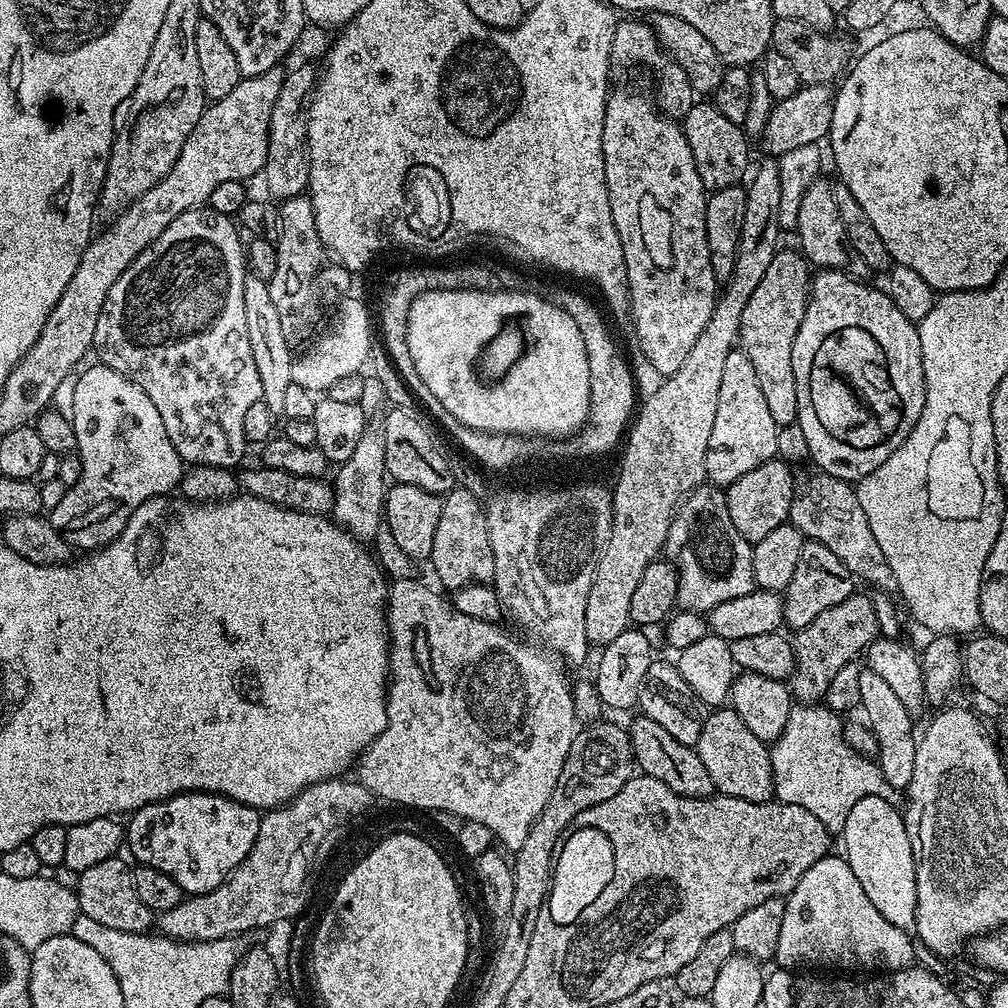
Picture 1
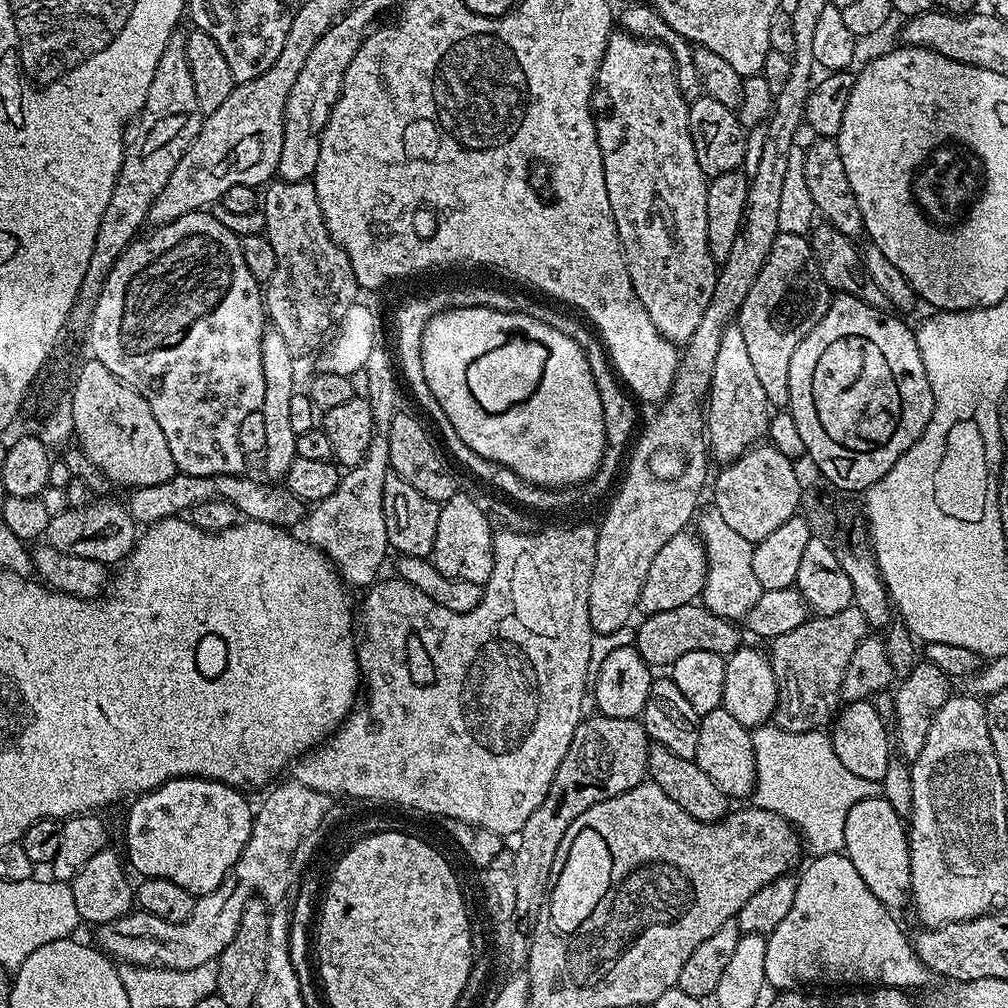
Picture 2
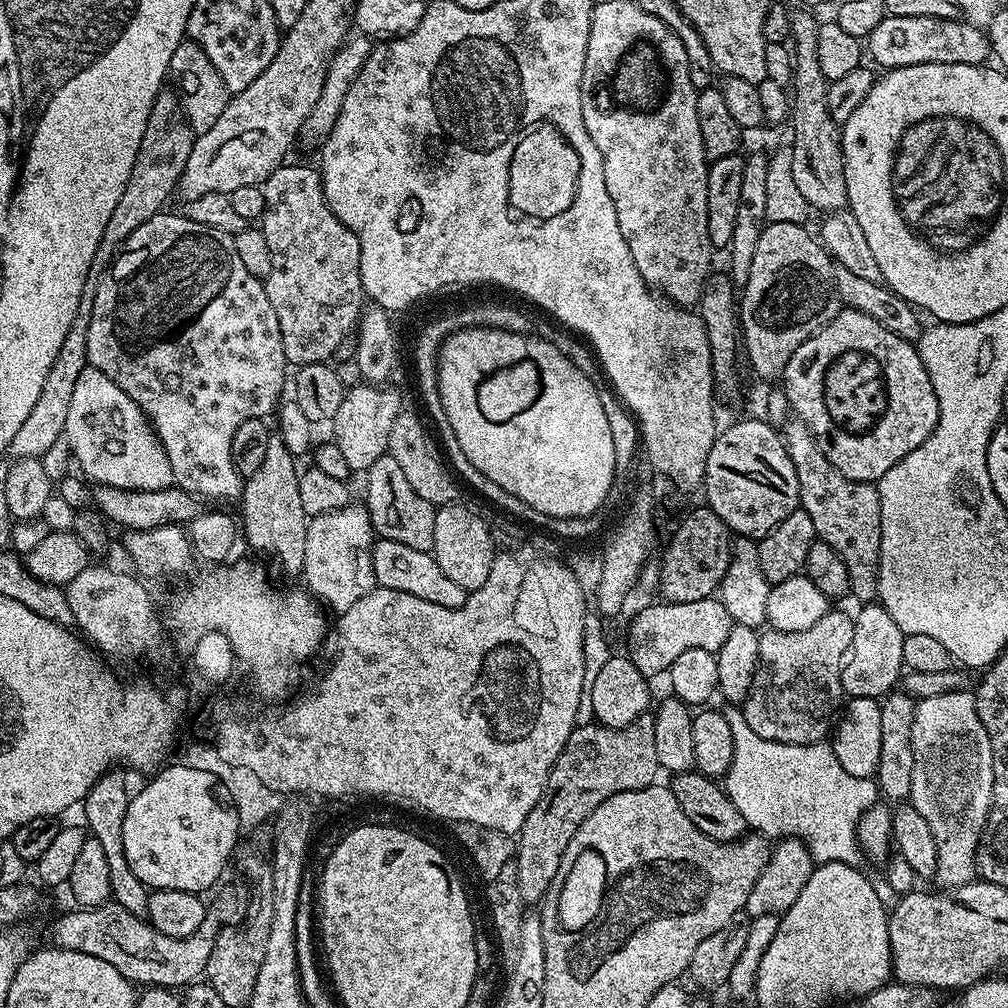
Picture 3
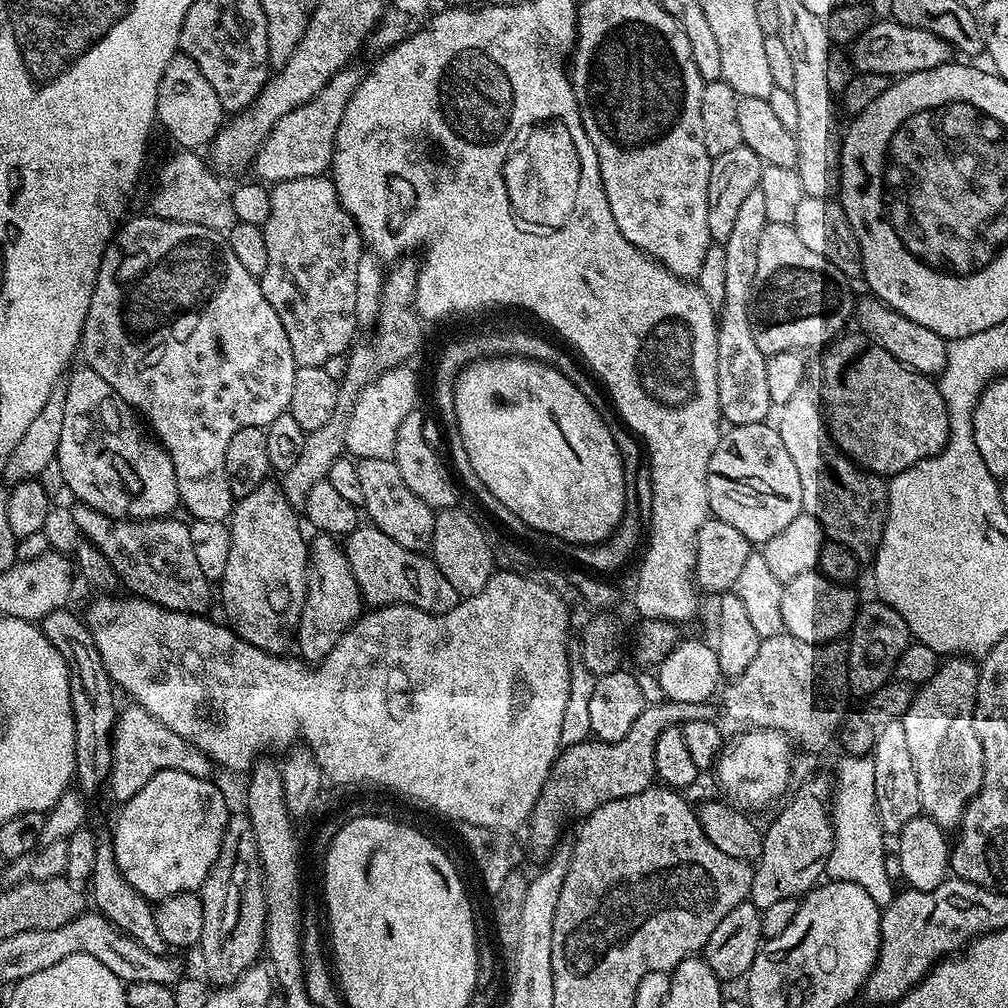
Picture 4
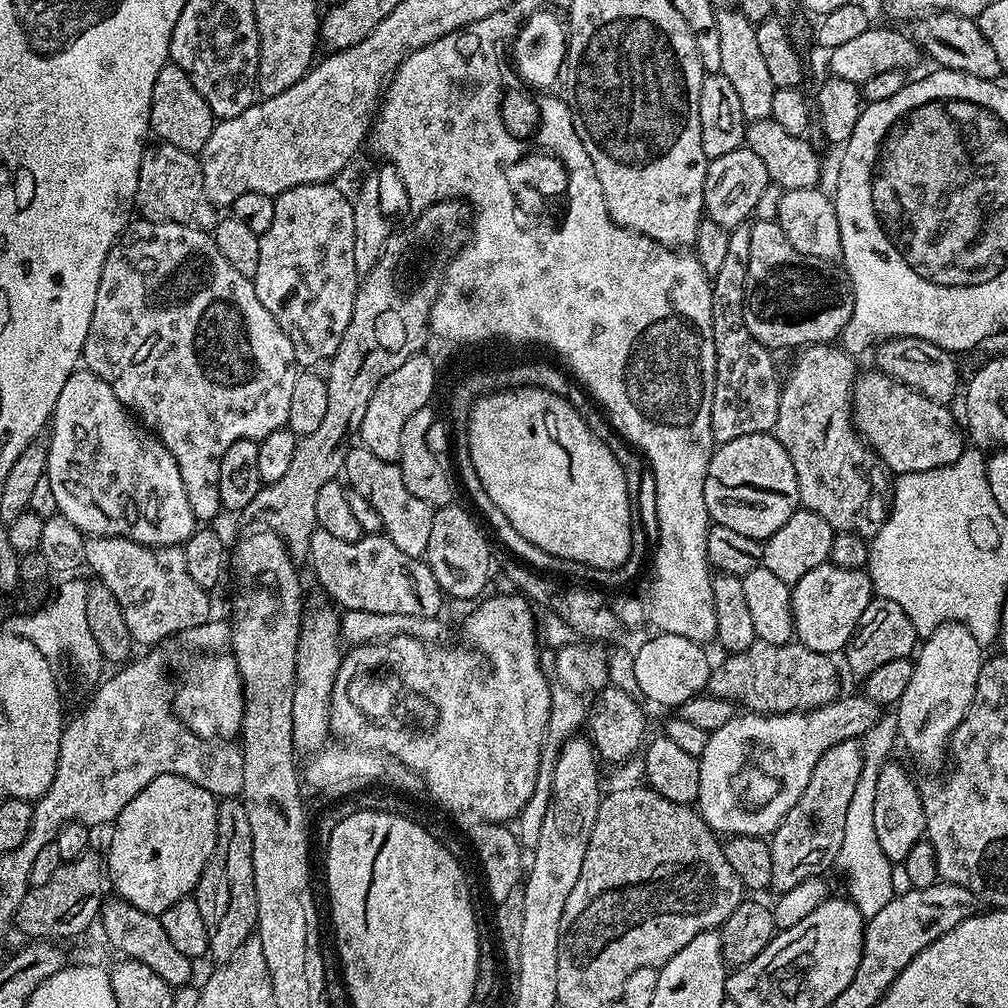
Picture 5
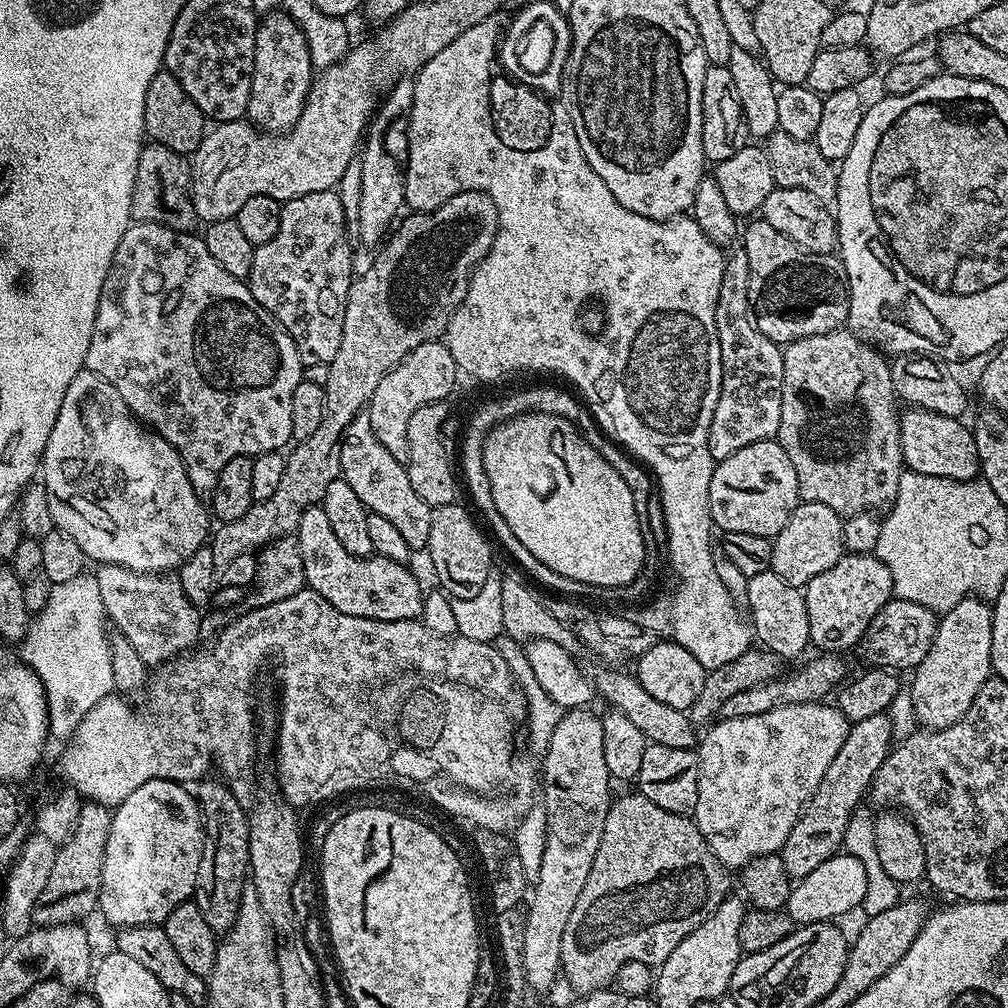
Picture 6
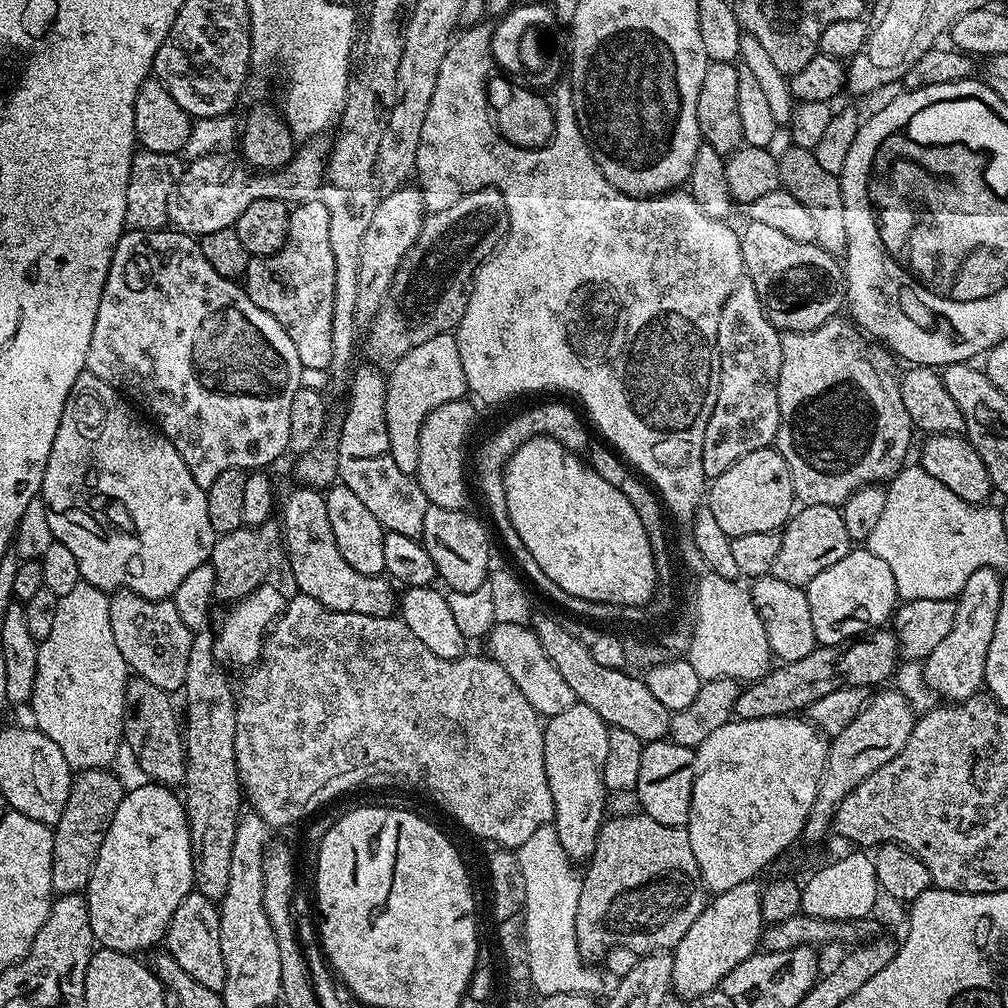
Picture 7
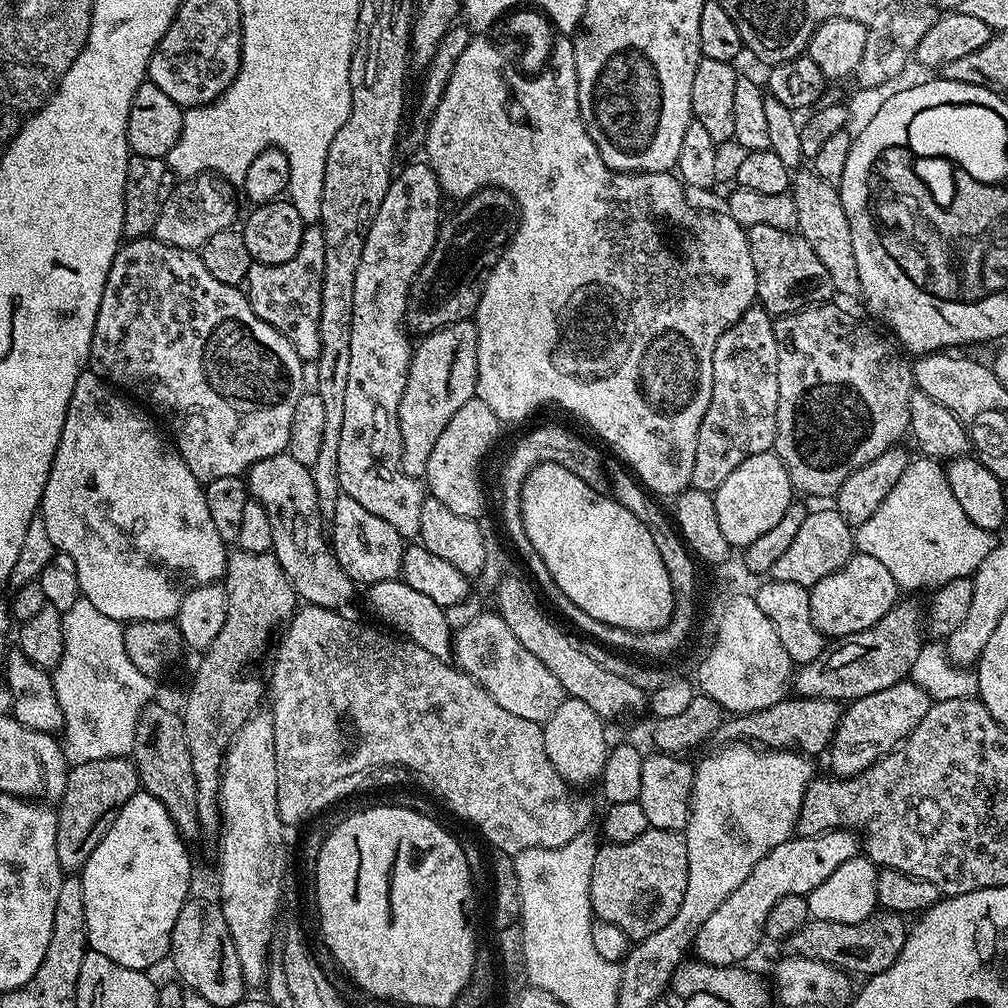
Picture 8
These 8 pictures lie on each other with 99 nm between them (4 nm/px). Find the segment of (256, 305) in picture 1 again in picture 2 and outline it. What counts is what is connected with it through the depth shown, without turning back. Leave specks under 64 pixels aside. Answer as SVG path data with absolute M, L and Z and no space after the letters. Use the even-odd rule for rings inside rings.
M265 327L262 338L262 378L266 378L266 394L262 394L262 406L259 412L266 425L266 446L262 453L265 472L263 475L272 482L283 481L290 470L290 462L294 462L296 457L297 435L293 424L290 423L290 398L294 398L298 390L296 364L298 364L297 357L290 354L290 346L286 346L282 334L278 334L278 330L274 327Z

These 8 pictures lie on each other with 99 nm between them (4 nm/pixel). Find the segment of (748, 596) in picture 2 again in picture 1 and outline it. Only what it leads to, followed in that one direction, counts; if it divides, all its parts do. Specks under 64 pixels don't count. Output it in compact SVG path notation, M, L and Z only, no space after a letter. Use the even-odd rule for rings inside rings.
M701 486L681 499L672 513L662 552L676 570L676 601L683 611L707 614L718 602L742 598L756 588L752 544L730 522L727 495L719 487Z

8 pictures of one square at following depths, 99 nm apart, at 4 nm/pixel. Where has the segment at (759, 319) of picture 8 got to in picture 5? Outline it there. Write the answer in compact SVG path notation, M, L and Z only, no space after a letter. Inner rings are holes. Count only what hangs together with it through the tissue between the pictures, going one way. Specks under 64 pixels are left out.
M747 223L729 231L730 243L724 264L718 269L718 274L711 277L716 381L714 406L710 406L710 426L717 445L734 442L734 438L742 438L742 434L771 433L778 422L782 380L776 377L773 353L764 348L754 334L750 334L744 317L748 299L750 232L751 227Z

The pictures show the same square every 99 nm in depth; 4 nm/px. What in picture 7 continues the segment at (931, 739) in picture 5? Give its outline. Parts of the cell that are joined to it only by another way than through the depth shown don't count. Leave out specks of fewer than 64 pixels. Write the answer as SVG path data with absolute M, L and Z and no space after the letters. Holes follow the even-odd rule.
M979 568L966 578L966 586L962 586L956 600L956 617L954 626L950 626L950 634L946 634L946 638L942 638L942 642L938 642L922 661L926 682L945 701L968 700L984 688L986 658L994 638L994 622L998 622L998 606L1005 584L1000 576L997 569Z

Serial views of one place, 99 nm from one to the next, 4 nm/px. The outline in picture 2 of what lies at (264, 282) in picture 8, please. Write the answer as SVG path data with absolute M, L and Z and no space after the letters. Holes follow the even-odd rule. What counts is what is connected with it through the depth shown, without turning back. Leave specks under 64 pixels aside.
M273 179L263 189L262 211L263 235L274 246L274 255L278 258L274 278L270 278L263 293L267 319L282 334L292 356L303 358L311 352L319 353L339 328L346 310L357 303L353 257L339 248L326 230L311 179L302 182Z

